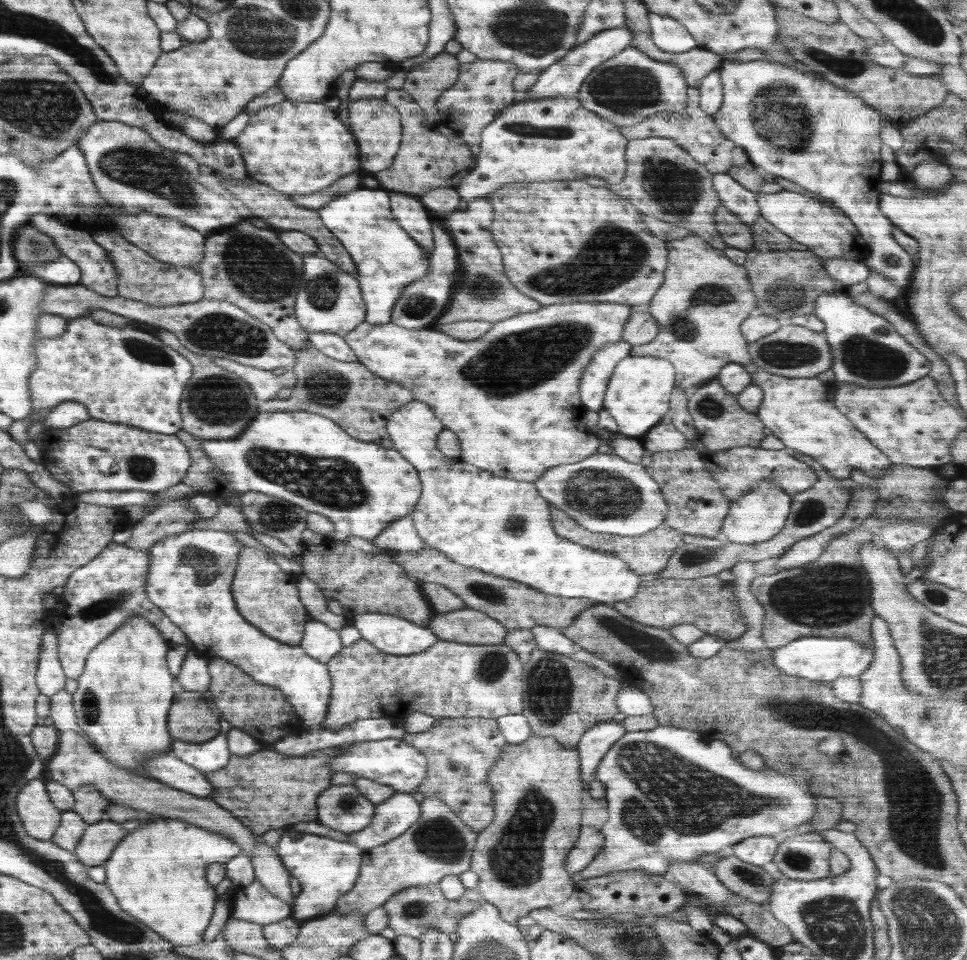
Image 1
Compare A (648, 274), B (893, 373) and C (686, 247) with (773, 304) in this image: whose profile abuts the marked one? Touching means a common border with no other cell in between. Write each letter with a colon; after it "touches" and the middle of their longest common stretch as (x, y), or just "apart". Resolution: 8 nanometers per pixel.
A: apart
B: touches (821, 295)
C: touches (751, 287)

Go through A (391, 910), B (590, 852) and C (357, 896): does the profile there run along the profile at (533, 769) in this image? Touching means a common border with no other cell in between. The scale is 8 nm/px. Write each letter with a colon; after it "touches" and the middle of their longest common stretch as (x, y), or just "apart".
A: touches (480, 894)
B: touches (567, 853)
C: touches (471, 850)

